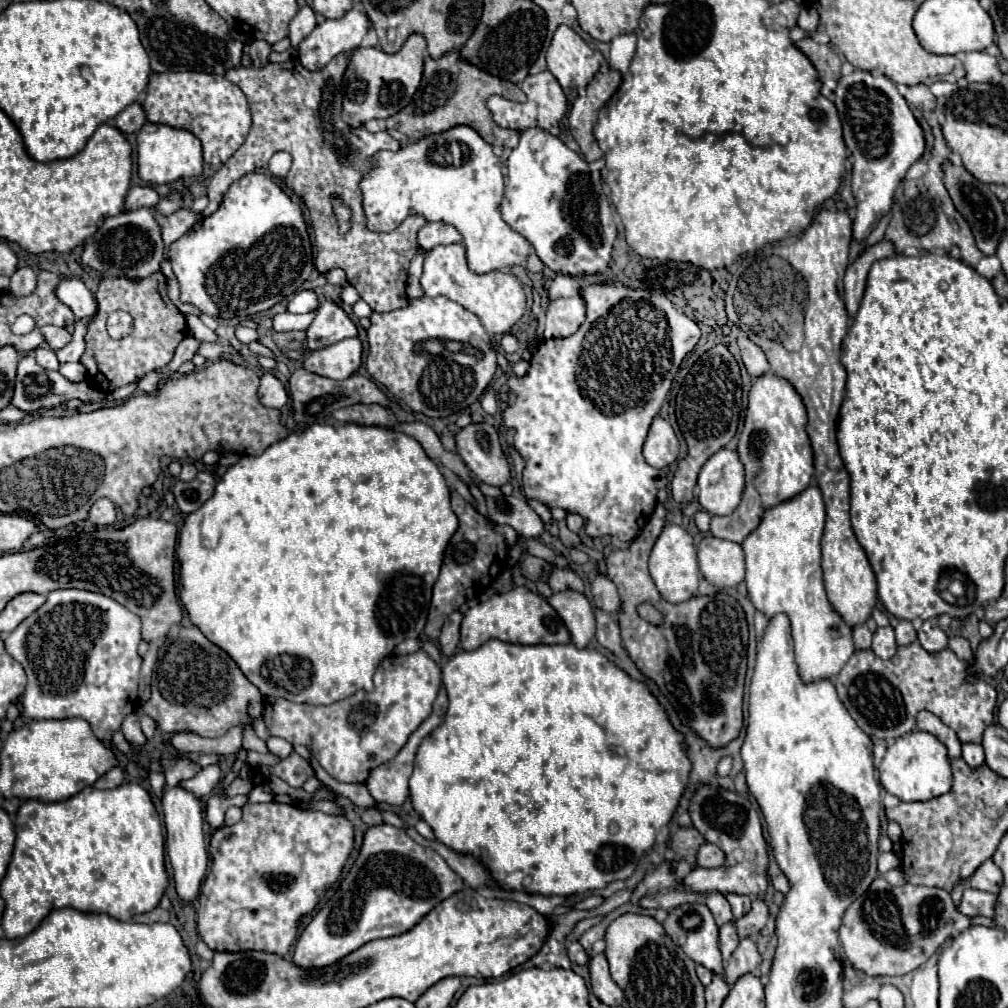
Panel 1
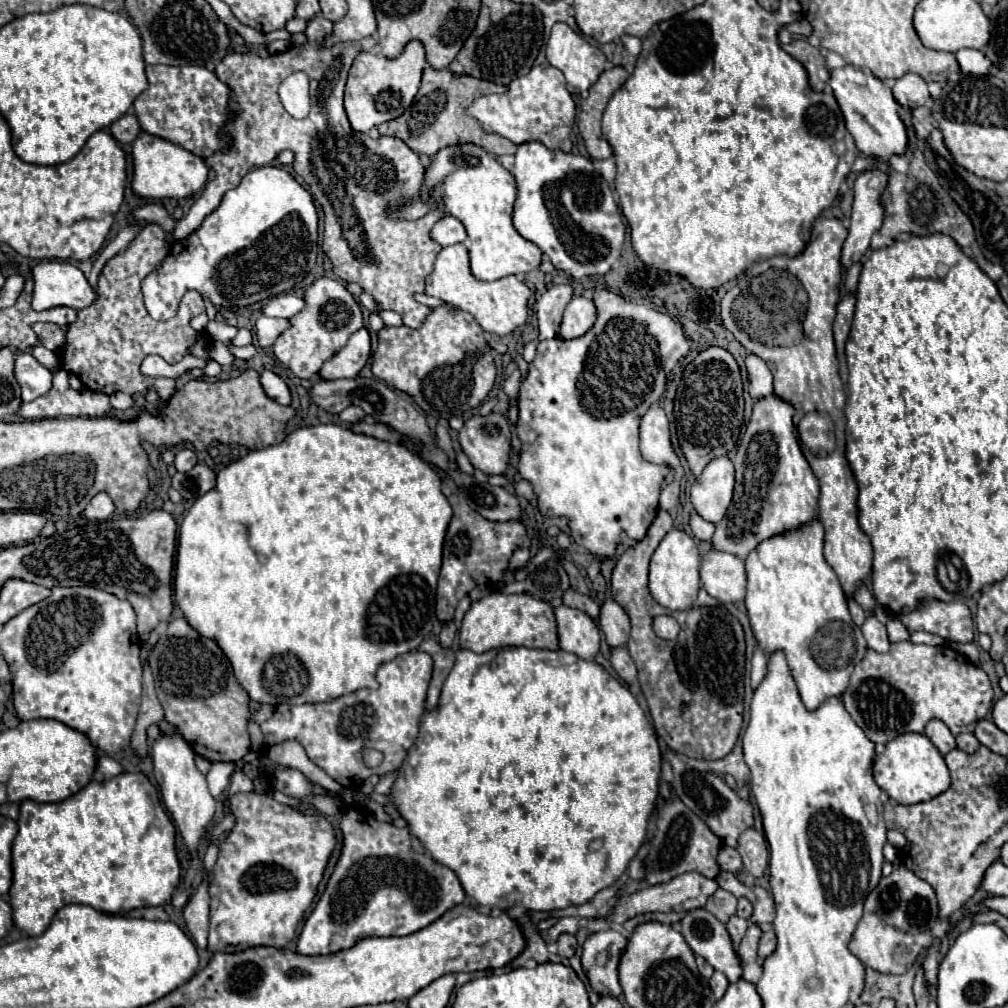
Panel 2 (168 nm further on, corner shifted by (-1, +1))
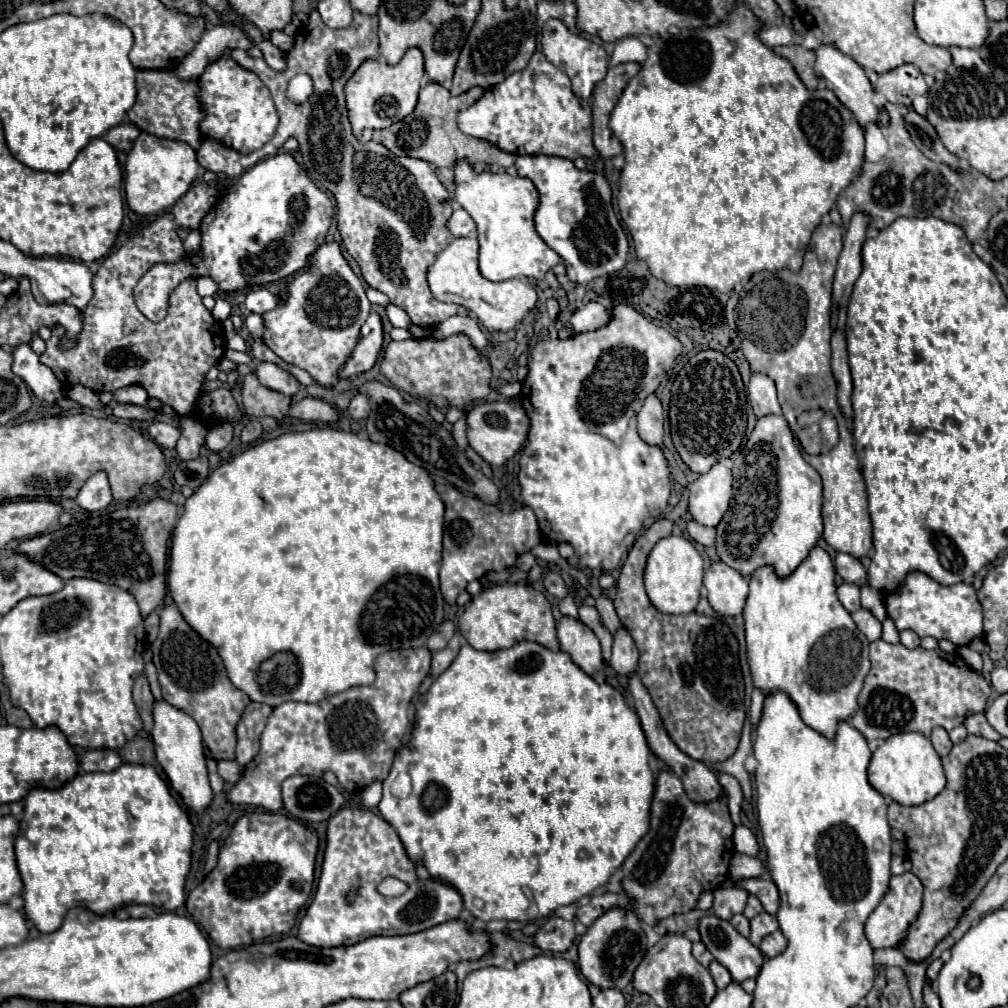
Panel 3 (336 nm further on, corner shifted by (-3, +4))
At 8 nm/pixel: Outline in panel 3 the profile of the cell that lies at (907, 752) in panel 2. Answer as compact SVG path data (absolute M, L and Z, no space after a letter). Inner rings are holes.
M902 732L890 736L874 754L868 766L870 784L882 794L890 796L894 802L904 806L916 806L932 800L946 786L946 776L942 760L932 748L932 742L920 732Z

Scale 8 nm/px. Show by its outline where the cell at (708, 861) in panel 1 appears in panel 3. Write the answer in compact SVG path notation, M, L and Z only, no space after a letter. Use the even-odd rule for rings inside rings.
M734 852L732 860L730 860L730 872L728 872L732 878L758 878L758 876L762 876L762 872L764 872L764 868L758 858Z

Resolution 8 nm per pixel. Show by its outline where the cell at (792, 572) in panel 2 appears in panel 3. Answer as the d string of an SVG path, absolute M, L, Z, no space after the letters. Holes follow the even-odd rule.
M814 546L808 554L808 558L786 578L778 578L776 570L772 564L764 564L760 568L756 568L752 574L750 574L750 594L748 594L748 600L746 600L746 606L744 606L744 626L746 626L746 652L748 652L748 664L750 664L750 670L752 670L752 680L758 688L766 690L766 692L776 692L776 690L784 690L792 702L796 704L796 708L800 710L802 714L802 720L818 730L820 734L828 736L828 738L834 738L834 732L836 732L836 724L840 720L848 720L852 716L852 712L856 710L856 696L862 688L862 682L870 670L870 660L868 660L868 640L860 634L860 630L856 628L850 612L840 604L838 600L838 594L836 594L836 572L834 572L834 564L832 564L832 558L828 556L826 550L822 550L820 546Z

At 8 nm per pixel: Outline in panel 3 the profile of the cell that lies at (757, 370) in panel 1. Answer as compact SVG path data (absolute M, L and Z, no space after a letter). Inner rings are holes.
M752 372L750 384L748 384L748 394L750 394L750 404L752 404L752 410L756 416L782 414L780 404L776 400L776 386L766 374Z

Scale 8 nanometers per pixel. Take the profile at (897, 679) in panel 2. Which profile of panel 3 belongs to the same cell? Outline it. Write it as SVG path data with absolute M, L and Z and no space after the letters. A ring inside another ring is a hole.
M876 640L870 644L870 662L872 668L858 694L858 708L848 720L866 740L890 738L910 730L928 736L934 726L942 726L950 732L964 724L970 714L984 712L990 698L990 684L980 672L972 670L958 652L946 654L938 648L924 650L920 646L910 650L902 644Z

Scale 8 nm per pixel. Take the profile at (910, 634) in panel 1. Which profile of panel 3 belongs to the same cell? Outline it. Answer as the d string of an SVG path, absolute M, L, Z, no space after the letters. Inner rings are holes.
M886 618L886 620L882 622L882 640L890 642L890 644L900 642L900 632L898 632L898 628L894 626L894 622L892 622L890 618Z

